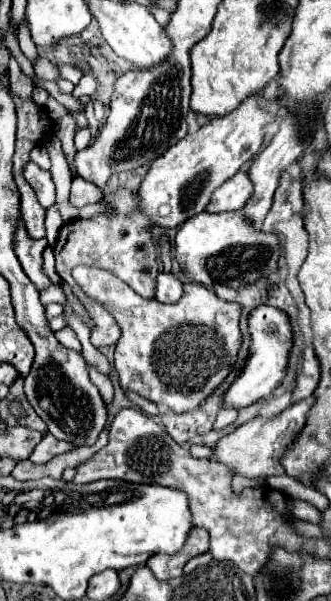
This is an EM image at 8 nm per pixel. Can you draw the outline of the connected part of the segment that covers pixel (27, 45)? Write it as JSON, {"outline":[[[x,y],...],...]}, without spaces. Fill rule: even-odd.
{"outline":[[[23,17],[21,25],[19,25],[19,45],[21,45],[23,53],[29,57],[29,61],[37,59],[37,49],[33,47],[33,41],[31,41],[27,17]]]}

